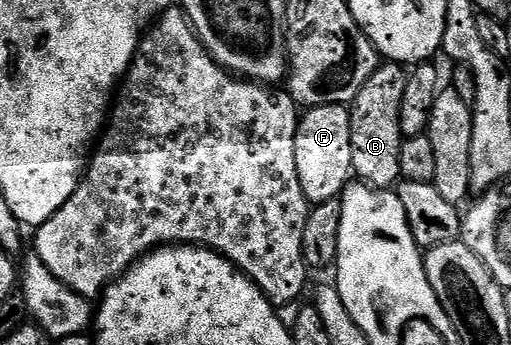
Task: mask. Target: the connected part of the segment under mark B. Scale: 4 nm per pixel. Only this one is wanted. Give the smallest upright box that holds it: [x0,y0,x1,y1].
[351,63,408,190]

